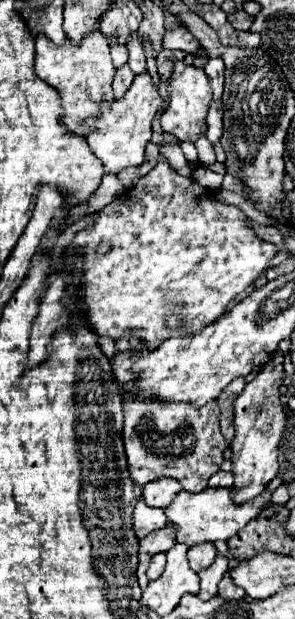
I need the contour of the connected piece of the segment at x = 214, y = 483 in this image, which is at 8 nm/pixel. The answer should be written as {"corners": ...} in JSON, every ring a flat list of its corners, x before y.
{"corners":[[217,471,209,479,209,487,231,487,233,485,233,473,231,471]]}

